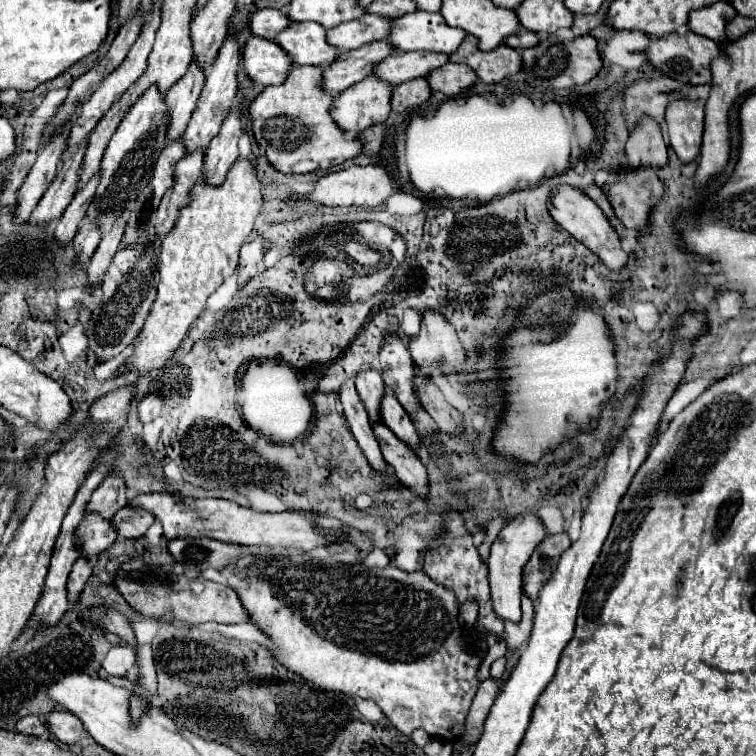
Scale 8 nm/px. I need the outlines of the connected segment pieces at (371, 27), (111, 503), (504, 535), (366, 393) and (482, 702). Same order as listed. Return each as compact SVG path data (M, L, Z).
M367 13L365 17L361 17L357 21L345 21L341 25L335 25L333 29L329 29L327 41L329 41L329 45L333 45L341 51L349 51L349 49L357 49L371 41L387 39L389 27L391 27L391 19Z
M109 475L91 495L91 501L87 505L87 513L101 513L103 517L111 519L121 507L127 505L127 497L125 497L125 481L119 475Z
M525 513L521 517L517 517L515 521L507 523L497 541L491 547L491 557L489 557L489 583L491 583L491 595L493 595L493 605L495 605L495 613L501 619L509 619L509 621L519 621L521 619L521 593L523 593L523 569L533 553L533 549L543 541L543 537L547 535L543 521L535 515L535 513Z
M369 365L369 369L361 369L361 373L355 379L355 385L357 385L357 393L359 393L361 401L367 407L369 419L381 421L379 419L379 403L385 393L385 383L381 379L381 373Z
M485 679L473 699L473 705L471 705L471 711L469 711L469 717L467 717L467 731L463 735L465 743L477 743L477 739L481 737L481 729L483 729L483 723L489 715L489 709L497 697L497 691L499 691L499 683L493 681L493 679Z

